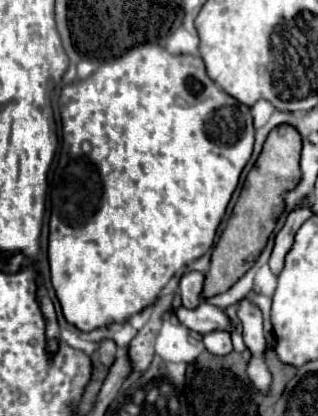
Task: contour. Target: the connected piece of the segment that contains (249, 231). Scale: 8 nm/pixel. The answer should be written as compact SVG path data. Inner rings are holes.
M279 125L269 133L255 167L247 175L245 187L241 189L241 197L233 207L227 227L221 233L219 243L213 249L211 267L205 275L203 293L201 293L205 299L227 291L233 283L237 283L245 275L245 271L249 271L253 267L255 259L263 251L263 247L275 227L277 217L281 215L281 211L285 207L283 193L287 193L299 181L299 175L301 175L299 173L299 153L301 153L301 137L293 127Z

